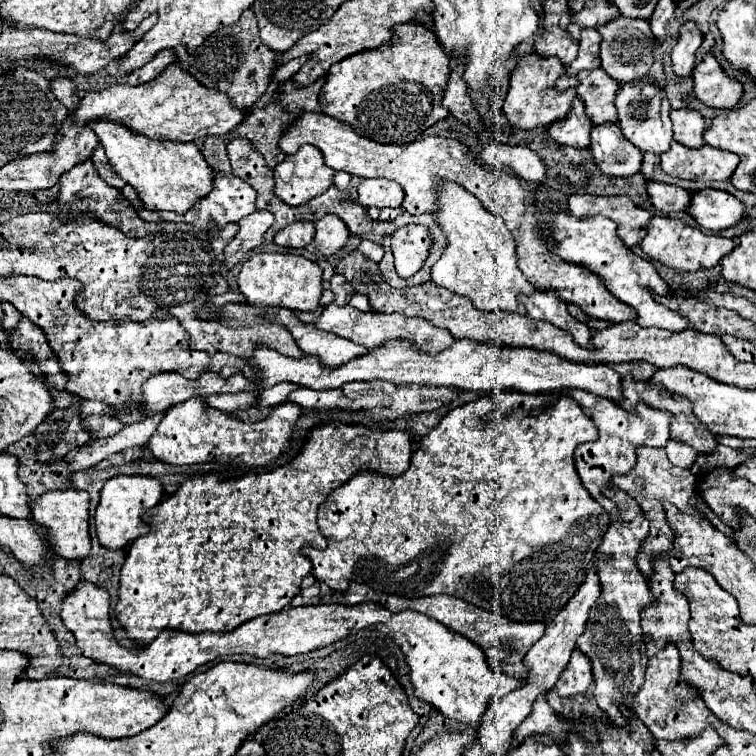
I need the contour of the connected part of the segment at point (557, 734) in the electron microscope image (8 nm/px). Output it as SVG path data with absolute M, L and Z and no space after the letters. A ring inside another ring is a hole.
M540 696L534 702L534 710L532 714L526 718L526 722L516 730L514 734L514 742L522 742L522 738L532 736L532 734L550 734L554 736L560 744L564 742L566 734L570 732L572 724L566 722L564 718L558 718L556 712L548 706L546 698Z

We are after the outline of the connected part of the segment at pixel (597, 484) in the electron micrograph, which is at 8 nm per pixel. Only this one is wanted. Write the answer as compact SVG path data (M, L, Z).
M558 392L558 394L566 394L566 396L574 398L578 402L578 406L584 408L586 414L594 420L594 424L598 428L598 440L582 444L574 452L576 472L578 472L584 488L594 498L598 498L600 488L606 488L610 484L614 474L628 474L634 468L636 446L646 444L646 446L654 446L654 448L664 448L670 438L670 432L668 432L670 412L654 410L646 404L638 404L634 412L628 412L628 410L616 406L612 400L602 400L600 396L594 396L590 392Z

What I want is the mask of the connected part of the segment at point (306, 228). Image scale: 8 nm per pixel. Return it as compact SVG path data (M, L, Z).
M294 222L282 228L274 236L276 246L284 248L306 248L314 240L314 224L312 222Z

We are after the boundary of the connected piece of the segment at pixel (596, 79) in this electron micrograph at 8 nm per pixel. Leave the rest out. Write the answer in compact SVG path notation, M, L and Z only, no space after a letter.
M582 70L578 74L578 96L584 102L586 114L594 126L602 122L618 122L618 114L614 108L614 98L620 84L598 70Z

